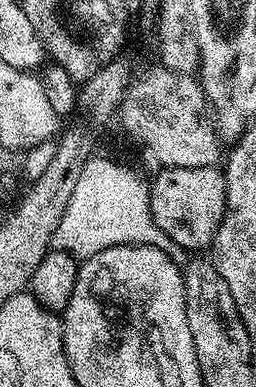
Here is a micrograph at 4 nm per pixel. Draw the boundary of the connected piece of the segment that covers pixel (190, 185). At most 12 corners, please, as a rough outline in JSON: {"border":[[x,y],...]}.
{"border":[[166,167],[149,183],[155,225],[190,253],[225,216],[224,170]]}

